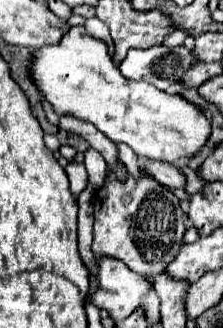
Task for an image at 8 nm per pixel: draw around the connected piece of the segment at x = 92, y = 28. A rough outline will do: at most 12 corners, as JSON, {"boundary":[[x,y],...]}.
{"boundary":[[97,18],[87,20],[87,32],[99,36],[107,46],[109,54],[115,54],[113,40],[107,26]]}

